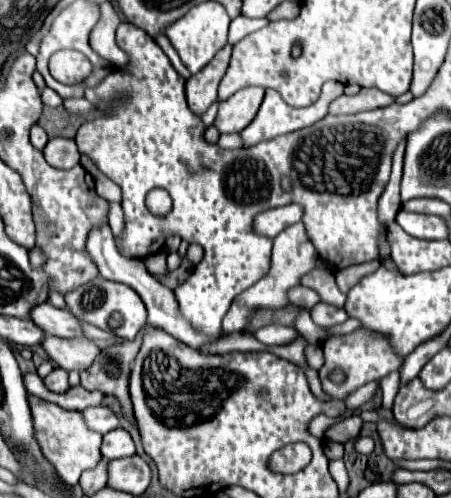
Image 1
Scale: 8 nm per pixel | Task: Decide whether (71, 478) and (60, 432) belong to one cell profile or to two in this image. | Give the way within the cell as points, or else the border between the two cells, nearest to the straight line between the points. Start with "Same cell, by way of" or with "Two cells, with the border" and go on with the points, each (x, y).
Same cell, by way of (69, 455)

